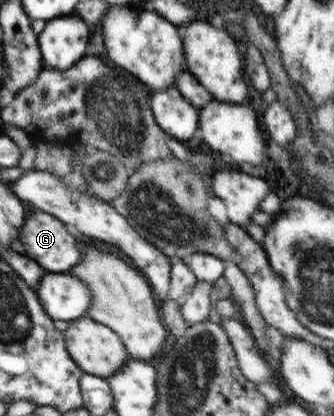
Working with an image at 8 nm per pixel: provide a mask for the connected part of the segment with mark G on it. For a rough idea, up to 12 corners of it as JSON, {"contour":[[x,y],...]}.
{"contour":[[48,213],[26,216],[19,240],[47,272],[82,261],[74,235]]}

